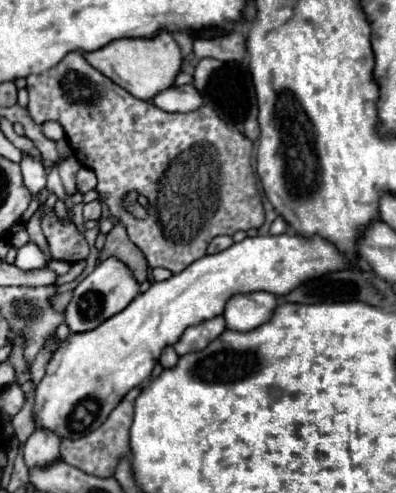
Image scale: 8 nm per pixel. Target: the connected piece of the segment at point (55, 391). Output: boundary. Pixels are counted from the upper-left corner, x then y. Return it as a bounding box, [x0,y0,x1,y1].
[34,232,350,438]

